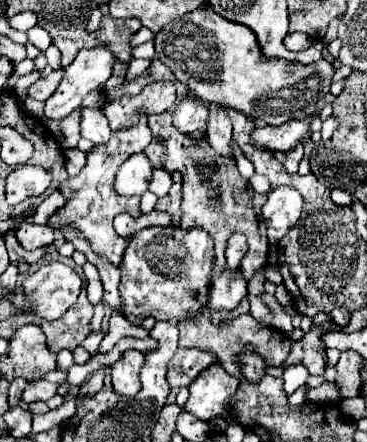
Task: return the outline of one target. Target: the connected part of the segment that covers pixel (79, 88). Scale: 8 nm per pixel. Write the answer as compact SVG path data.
M98 45L98 47L94 47L94 49L82 49L82 51L76 55L76 59L64 69L64 79L62 79L60 87L56 89L56 93L46 101L44 117L46 117L46 119L54 119L54 121L60 121L60 119L68 117L76 107L80 107L82 99L84 99L90 91L102 87L102 85L110 79L114 59L116 59L116 57L114 57L114 53L110 51L110 47Z

